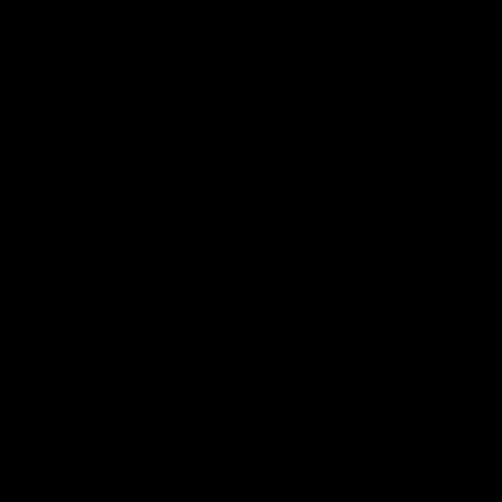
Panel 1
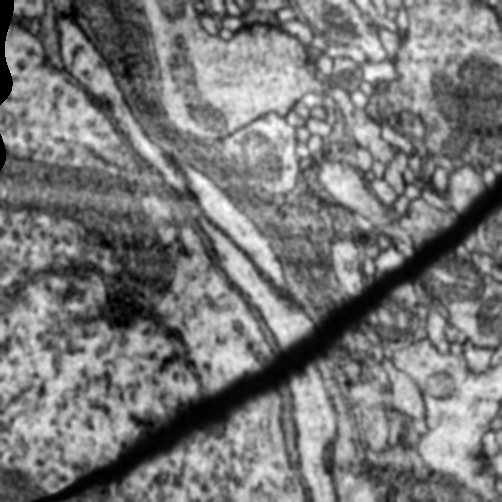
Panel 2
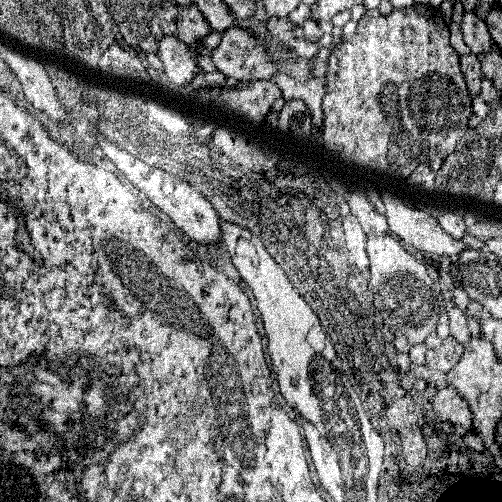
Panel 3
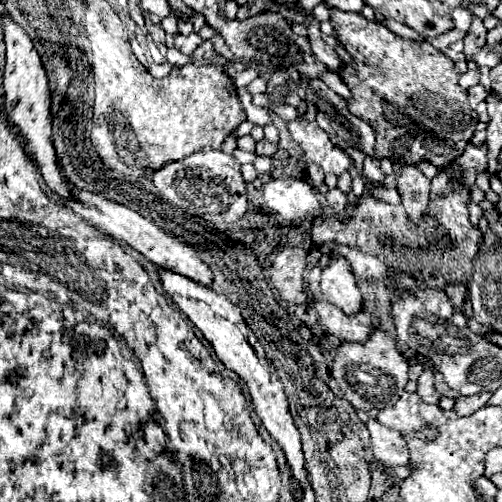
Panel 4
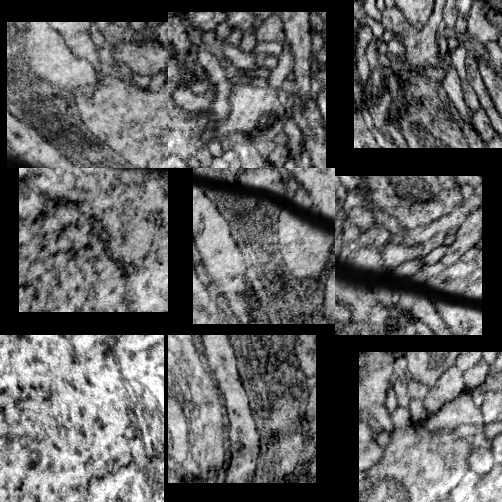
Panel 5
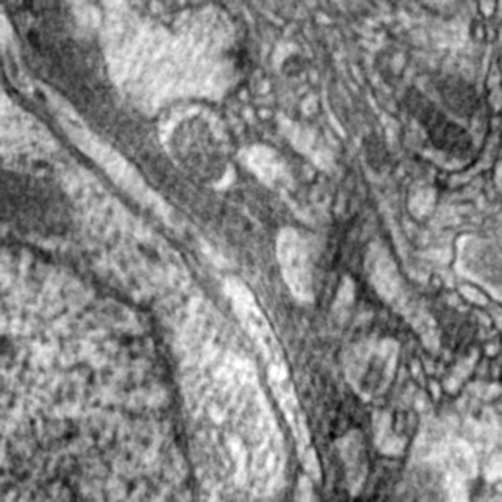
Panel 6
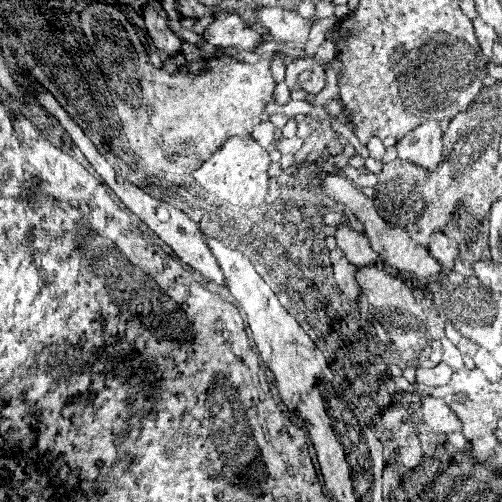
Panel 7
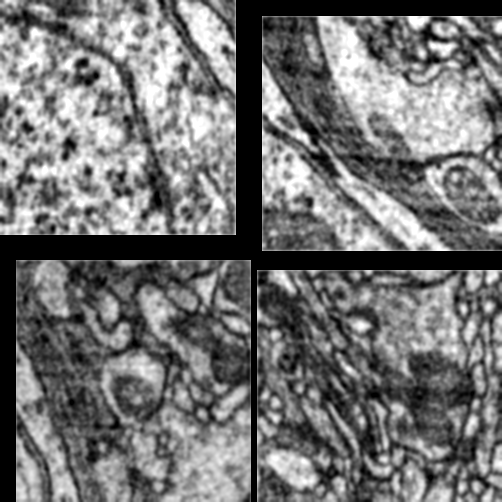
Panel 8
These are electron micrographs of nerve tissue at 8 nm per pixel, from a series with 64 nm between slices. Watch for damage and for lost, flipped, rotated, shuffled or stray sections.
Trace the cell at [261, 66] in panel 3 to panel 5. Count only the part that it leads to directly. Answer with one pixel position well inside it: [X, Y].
[143, 57]

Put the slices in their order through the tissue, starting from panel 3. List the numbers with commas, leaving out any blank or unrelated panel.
3, 7, 2, 4, 8, 6, 5

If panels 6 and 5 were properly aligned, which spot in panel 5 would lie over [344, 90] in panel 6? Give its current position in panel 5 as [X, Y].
[316, 135]

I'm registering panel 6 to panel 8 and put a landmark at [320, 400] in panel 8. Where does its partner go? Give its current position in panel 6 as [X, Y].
[319, 104]

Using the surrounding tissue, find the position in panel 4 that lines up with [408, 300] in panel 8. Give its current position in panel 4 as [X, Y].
[410, 51]

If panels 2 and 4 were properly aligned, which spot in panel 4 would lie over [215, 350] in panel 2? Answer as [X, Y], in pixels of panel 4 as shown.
[163, 370]

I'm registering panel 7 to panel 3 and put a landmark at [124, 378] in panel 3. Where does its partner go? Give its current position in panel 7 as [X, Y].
[123, 395]

